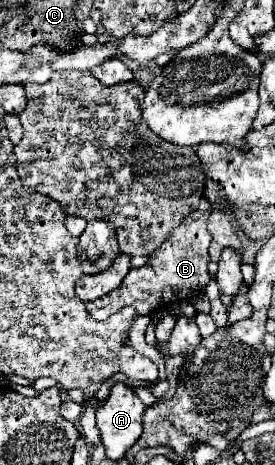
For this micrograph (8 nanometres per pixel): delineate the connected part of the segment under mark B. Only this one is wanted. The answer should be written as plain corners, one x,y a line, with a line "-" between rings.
202,199
200,207
194,213
190,213
190,217
186,217
182,225
178,225
178,229
174,229
174,233
170,233
164,245
154,253
152,265
132,269
124,277
122,285
118,285
118,289
110,291
106,297
98,301
86,303
86,309
90,311
90,315
96,317
98,321
104,321
126,305
134,305
136,313
140,315
152,315
156,313
156,305
186,301
200,295
206,289
206,283
210,281
210,273
208,273
210,237
206,229
206,221
210,213
212,213
212,205
208,203
208,199

